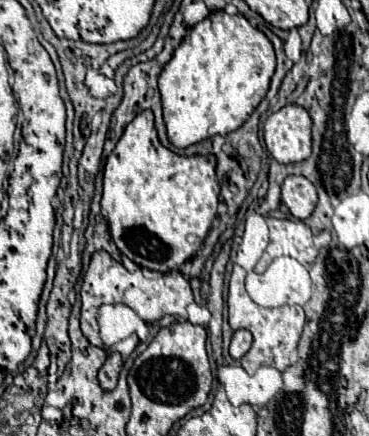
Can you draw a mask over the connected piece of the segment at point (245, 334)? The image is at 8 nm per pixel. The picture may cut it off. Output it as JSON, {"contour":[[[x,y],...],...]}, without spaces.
{"contour":[[[237,330],[237,332],[233,334],[231,346],[229,346],[229,354],[231,354],[231,358],[241,360],[241,358],[247,354],[247,350],[251,348],[251,344],[253,344],[253,336],[251,336],[251,332],[249,332],[249,330]]]}

